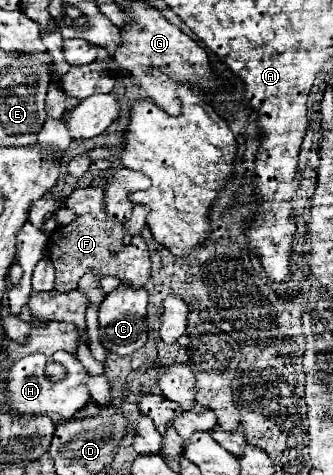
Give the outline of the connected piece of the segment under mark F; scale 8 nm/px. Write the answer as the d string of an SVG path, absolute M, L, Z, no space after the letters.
M95 186L73 190L69 194L67 206L75 210L77 220L69 226L57 228L49 236L47 250L55 266L55 290L59 292L75 290L79 278L87 270L97 270L103 276L115 276L125 284L133 284L135 288L145 286L145 282L151 276L151 260L149 260L149 250L145 240L141 236L135 236L129 246L123 244L123 236L125 236L123 224L105 216L103 192L105 192L103 188L95 188Z

